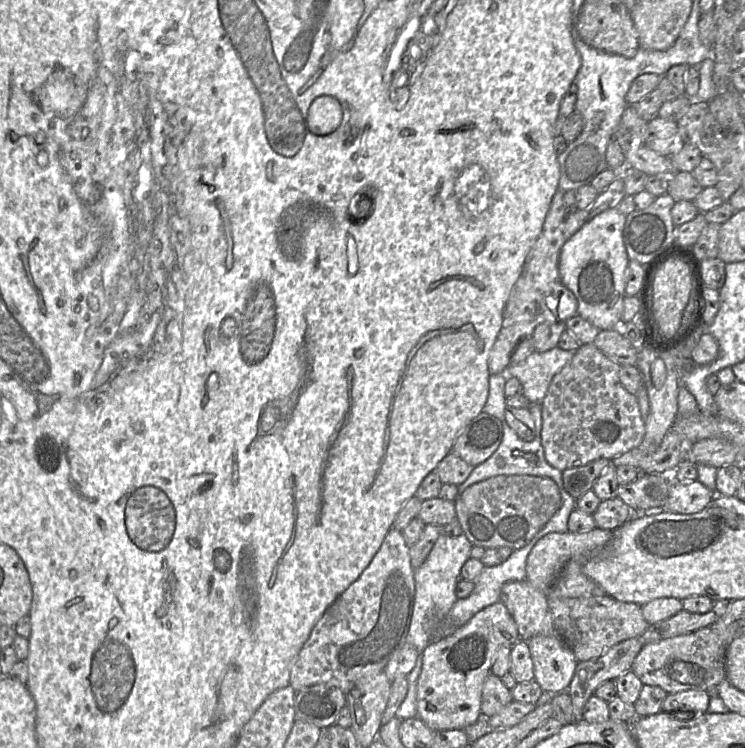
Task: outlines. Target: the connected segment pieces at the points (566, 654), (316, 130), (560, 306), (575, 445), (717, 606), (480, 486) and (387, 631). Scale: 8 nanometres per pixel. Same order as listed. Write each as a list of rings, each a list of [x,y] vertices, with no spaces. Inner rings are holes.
[[[556,634],[539,635],[527,641],[534,666],[534,681],[551,694],[566,692],[578,661]]]
[[[332,96],[316,98],[308,109],[309,129],[316,135],[328,135],[335,131],[342,120],[342,109]]]
[[[621,172],[602,193],[597,195],[592,205],[586,209],[578,209],[572,213],[567,212],[563,203],[564,192],[558,189],[554,194],[541,234],[527,254],[522,272],[510,292],[504,308],[503,326],[488,358],[490,374],[506,373],[511,364],[511,354],[516,345],[522,339],[531,336],[538,324],[566,322],[570,317],[577,314],[577,299],[573,292],[562,283],[559,276],[560,250],[564,243],[586,222],[607,209],[617,208],[626,195]]]
[[[588,343],[581,345],[574,352],[571,361],[554,375],[544,399],[540,403],[542,416],[541,443],[544,449],[545,459],[552,467],[563,471],[565,469],[583,466],[599,458],[610,460],[611,463],[611,460],[616,456],[624,454],[640,445],[645,433],[644,421],[641,418],[640,409],[635,395],[629,393],[620,382],[619,368],[619,364],[606,357],[593,343]]]
[[[728,600],[714,601],[712,609],[706,613],[681,610],[668,619],[648,625],[640,638],[644,644],[649,644],[709,627],[726,612],[729,603]]]
[[[498,475],[468,487],[455,500],[456,516],[464,534],[474,546],[485,550],[509,547],[513,551],[527,545],[537,532],[559,510],[561,496],[556,483],[546,477],[530,475]]]
[[[391,528],[371,563],[314,625],[291,668],[289,685],[298,692],[315,684],[327,684],[347,695],[363,678],[384,670],[392,656],[406,644],[415,601],[414,574],[403,534]]]

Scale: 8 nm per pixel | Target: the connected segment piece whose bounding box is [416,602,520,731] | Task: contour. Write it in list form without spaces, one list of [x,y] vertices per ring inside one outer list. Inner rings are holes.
[[[502,602],[476,613],[450,635],[435,639],[424,649],[417,681],[417,717],[433,731],[462,729],[474,724],[481,714],[484,681],[501,646],[512,647],[520,640],[517,625]]]

